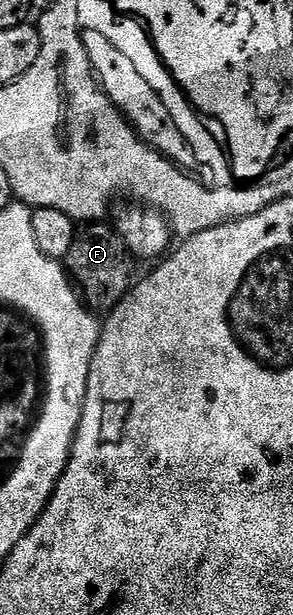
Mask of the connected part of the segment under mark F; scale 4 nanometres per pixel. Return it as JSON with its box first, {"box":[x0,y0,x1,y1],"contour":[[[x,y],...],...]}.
{"box":[63,222,139,314],"contour":[[[89,222],[78,231],[75,242],[71,242],[63,267],[81,303],[94,314],[108,314],[114,312],[121,305],[121,299],[133,289],[139,264],[116,227],[109,225],[108,228],[105,222]]]}

